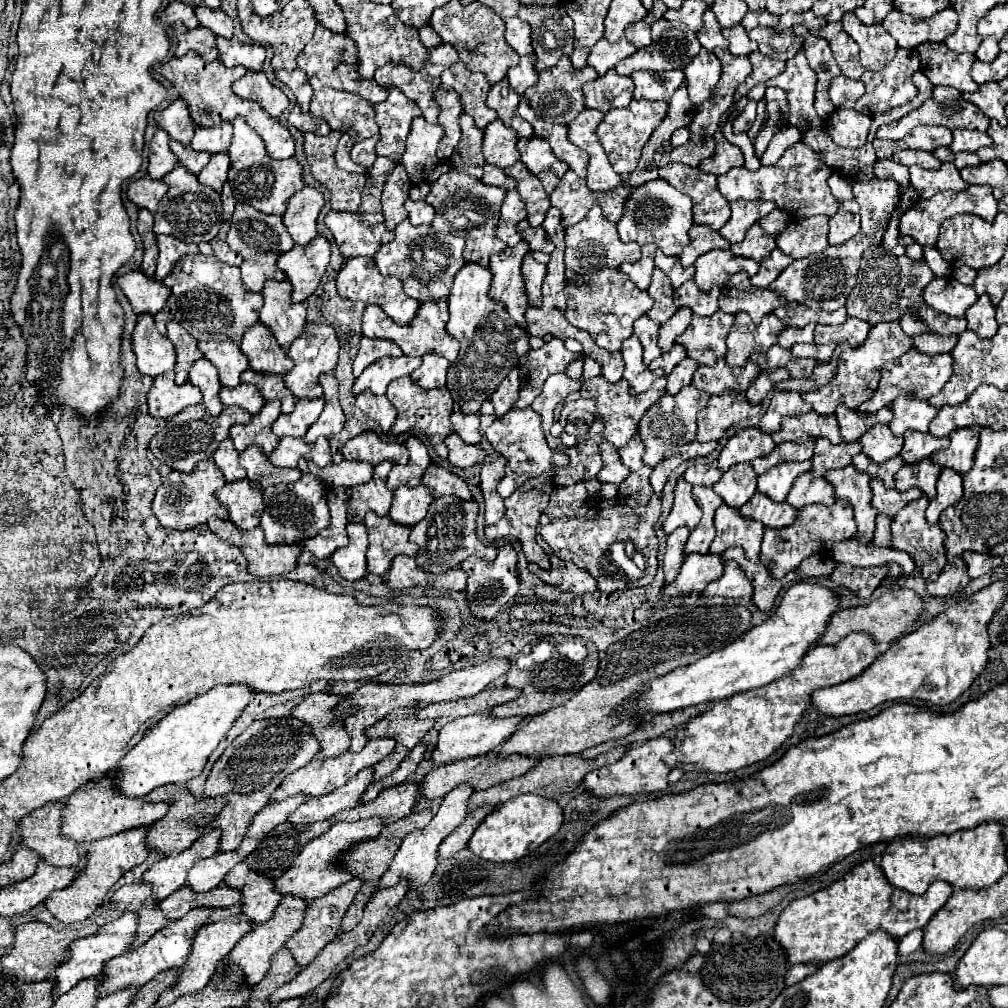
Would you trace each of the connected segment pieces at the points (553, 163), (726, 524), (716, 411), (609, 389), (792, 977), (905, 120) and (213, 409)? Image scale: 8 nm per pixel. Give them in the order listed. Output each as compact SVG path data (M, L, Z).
M531 136L531 138L519 138L517 148L521 152L521 160L523 164L529 168L531 174L535 174L543 186L545 192L551 194L551 190L555 190L555 186L559 184L561 176L569 170L569 166L555 158L549 142L545 138L539 136Z
M721 504L715 512L715 528L717 534L711 544L711 554L723 554L723 550L731 546L741 546L751 562L759 560L759 546L763 538L761 522L747 520L739 514L739 510L731 510L731 506Z
M727 392L711 396L705 410L697 414L697 440L721 440L737 420L759 412L759 406L751 406L743 392Z
M597 376L597 378L591 378L591 380L585 380L583 382L583 388L575 394L571 394L567 400L577 400L577 398L593 398L597 402L597 416L601 416L605 420L605 428L603 428L603 438L609 440L611 444L615 444L615 448L623 448L631 436L637 432L637 424L641 420L641 416L645 414L645 410L649 406L653 406L663 394L665 394L665 384L667 384L667 378L661 376L653 382L653 386L643 392L643 394L631 394L629 392L629 386L627 386L627 380L619 380L617 384L611 384L607 382L603 376Z
M795 964L795 966L791 966L787 972L787 986L801 982L803 978L811 976L817 968L819 968L819 964Z
M935 86L931 98L929 98L921 108L913 110L913 112L909 112L907 116L903 116L901 120L889 124L889 138L891 138L891 140L901 140L901 138L907 136L913 128L923 126L923 124L947 126L949 130L955 130L955 128L969 128L969 130L985 132L987 126L989 126L989 122L991 122L991 118L985 118L985 114L983 114L975 104L963 100L961 92L957 92L957 90L953 90L953 88L947 88L947 86Z
M199 358L199 362L195 362L195 366L189 372L189 382L201 388L203 404L205 404L207 412L217 416L223 410L223 404L219 400L221 382L219 382L219 374L217 374L215 366L211 366L211 362L207 362L207 358Z

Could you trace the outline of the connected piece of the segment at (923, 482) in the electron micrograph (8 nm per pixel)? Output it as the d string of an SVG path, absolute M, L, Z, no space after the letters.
M925 458L923 462L917 462L915 466L903 466L895 476L895 488L907 490L911 486L917 486L927 494L927 498L935 498L935 484L939 478L941 468L931 462L931 458Z

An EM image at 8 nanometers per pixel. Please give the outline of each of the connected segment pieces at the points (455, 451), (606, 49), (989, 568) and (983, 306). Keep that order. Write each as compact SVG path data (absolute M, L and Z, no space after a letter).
M455 432L445 438L445 444L449 448L449 460L457 468L469 468L485 460L485 450L481 446L467 446Z
M623 36L619 42L611 44L607 42L605 38L601 38L593 48L591 48L591 54L587 58L587 64L591 68L597 70L599 76L603 76L607 70L615 68L617 62L621 62L623 58L635 54L635 46L631 46L631 42L627 42L627 38Z
M967 552L963 554L963 560L967 564L971 578L995 572L1007 564L1005 556L991 556L991 554L981 554L981 552Z
M987 294L979 296L979 300L971 308L967 308L965 320L967 320L967 328L983 338L991 338L999 328L995 320L995 306L987 298Z

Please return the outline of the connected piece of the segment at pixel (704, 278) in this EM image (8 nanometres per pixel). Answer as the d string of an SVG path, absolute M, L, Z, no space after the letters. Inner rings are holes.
M711 250L695 260L695 268L695 282L701 290L707 292L715 284L723 286L731 274L737 274L741 270L749 272L749 276L757 274L759 264L751 262L751 258L731 254L731 250Z

